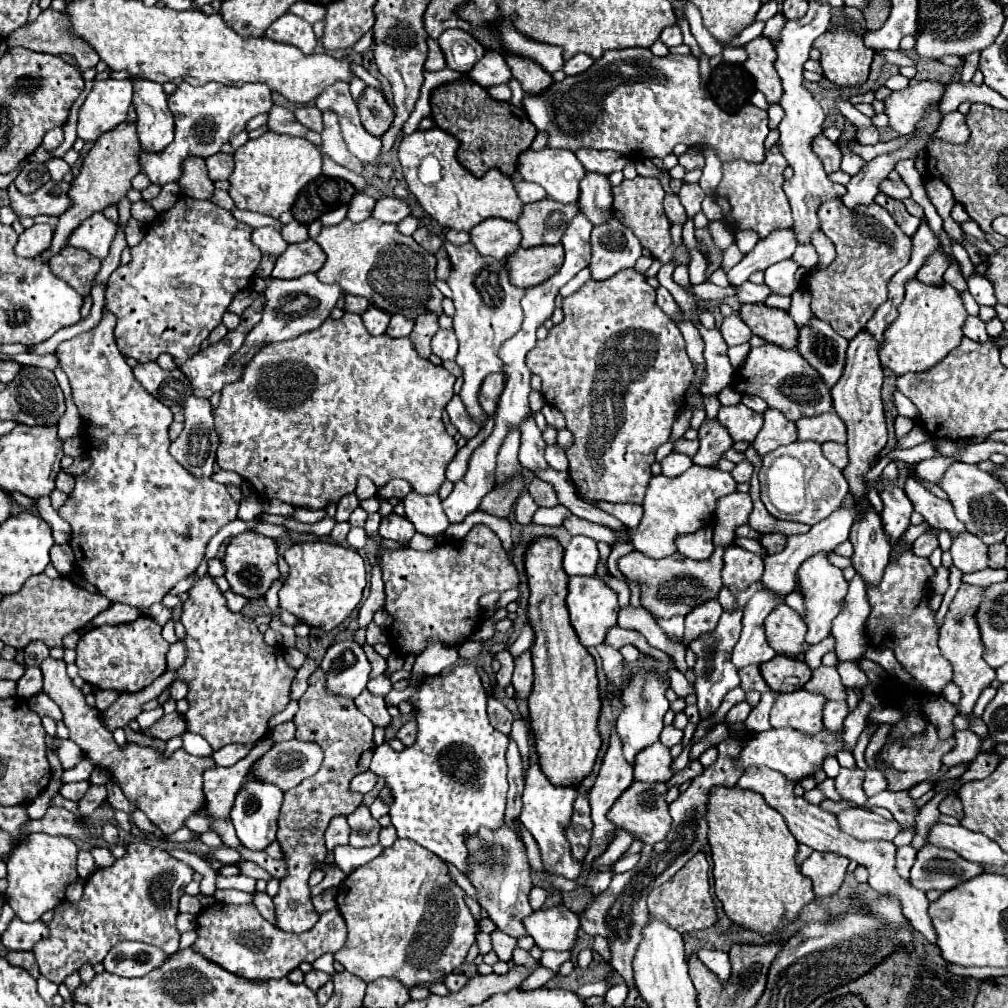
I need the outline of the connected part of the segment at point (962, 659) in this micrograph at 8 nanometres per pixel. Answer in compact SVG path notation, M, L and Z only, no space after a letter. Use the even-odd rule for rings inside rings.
M961 584L961 588L957 590L957 594L947 610L945 622L939 628L939 650L953 666L953 680L951 682L957 684L961 690L961 712L963 714L971 714L979 694L995 680L995 670L989 668L983 660L985 648L983 648L979 626L975 620L977 604L981 604L981 592L983 592L983 588L979 588L979 586Z

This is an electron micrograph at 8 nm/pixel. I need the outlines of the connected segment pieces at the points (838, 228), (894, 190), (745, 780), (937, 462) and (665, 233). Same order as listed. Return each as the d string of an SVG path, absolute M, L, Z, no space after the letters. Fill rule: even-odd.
M841 198L827 200L817 212L821 220L821 230L835 244L835 260L809 274L801 280L801 288L811 292L811 310L819 320L825 320L833 330L845 338L853 336L865 328L873 312L887 300L887 282L891 276L901 270L911 256L911 238L901 232L895 220L877 204L865 208L845 208Z
M883 180L883 182L879 184L879 190L885 192L887 196L895 198L895 200L905 200L905 198L911 196L911 190L907 188L907 184L905 184L903 180L897 180L897 182L893 182L893 180Z
M745 768L743 776L739 778L741 782L737 782L737 786L759 792L767 804L771 808L775 808L787 822L787 828L791 830L791 834L795 836L795 840L799 844L807 844L813 850L819 852L835 852L839 856L845 856L849 860L855 860L859 866L865 866L869 872L869 880L867 884L877 890L877 892L891 892L895 894L901 904L903 904L903 914L911 920L913 928L919 930L931 944L937 944L937 932L933 932L933 924L929 920L927 908L929 908L929 900L925 892L917 890L911 886L910 882L905 882L897 872L895 872L895 852L897 846L893 842L885 842L885 840L857 840L853 836L849 836L847 832L841 832L839 824L837 824L837 816L833 812L823 810L821 806L813 806L809 804L803 796L797 798L791 792L791 782L785 780L785 776L781 776L781 772L775 772L771 768Z
M929 458L929 460L923 460L917 464L917 472L921 474L921 478L937 484L937 480L941 480L941 474L943 474L943 468L947 468L949 464L953 464L955 460L951 458Z
M637 176L633 180L623 180L619 186L613 188L613 216L621 224L631 228L631 232L639 238L641 246L647 248L651 252L651 256L657 258L661 264L667 264L667 262L673 262L675 266L689 264L691 258L689 258L687 246L683 242L679 246L675 246L671 240L671 232L669 232L671 226L663 212L663 196L665 196L665 192L657 178Z

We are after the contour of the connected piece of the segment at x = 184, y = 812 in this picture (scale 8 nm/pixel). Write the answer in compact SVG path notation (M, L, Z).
M49 656L43 660L41 670L45 676L43 692L59 704L65 716L65 726L71 732L71 740L83 750L85 756L93 760L95 766L107 768L117 778L127 800L143 810L163 834L179 830L183 826L183 820L195 814L205 804L203 770L215 766L211 758L191 756L183 748L177 750L171 758L165 758L163 752L157 752L155 748L139 748L135 744L127 744L123 750L119 750L111 732L101 724L99 712L85 704L85 696L81 694L81 690L73 686L71 678L67 678L65 662Z

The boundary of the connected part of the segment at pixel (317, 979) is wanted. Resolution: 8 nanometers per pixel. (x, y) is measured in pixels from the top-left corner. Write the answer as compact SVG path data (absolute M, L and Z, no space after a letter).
M311 970L311 972L307 972L305 974L305 984L313 990L313 992L317 992L327 980L329 980L331 976L329 974L325 974L325 972L319 972L319 970Z

